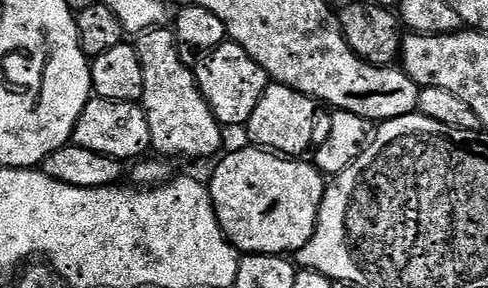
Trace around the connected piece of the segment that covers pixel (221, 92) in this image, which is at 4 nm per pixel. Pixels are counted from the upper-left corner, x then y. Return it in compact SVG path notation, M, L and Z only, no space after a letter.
M230 41L210 51L205 62L207 64L204 65L203 71L195 71L195 80L199 82L211 112L219 118L224 128L246 128L249 117L253 117L253 109L257 109L257 101L261 101L269 85L267 71L261 69L261 65L257 65L257 61L249 57L249 53L245 53L241 44Z

